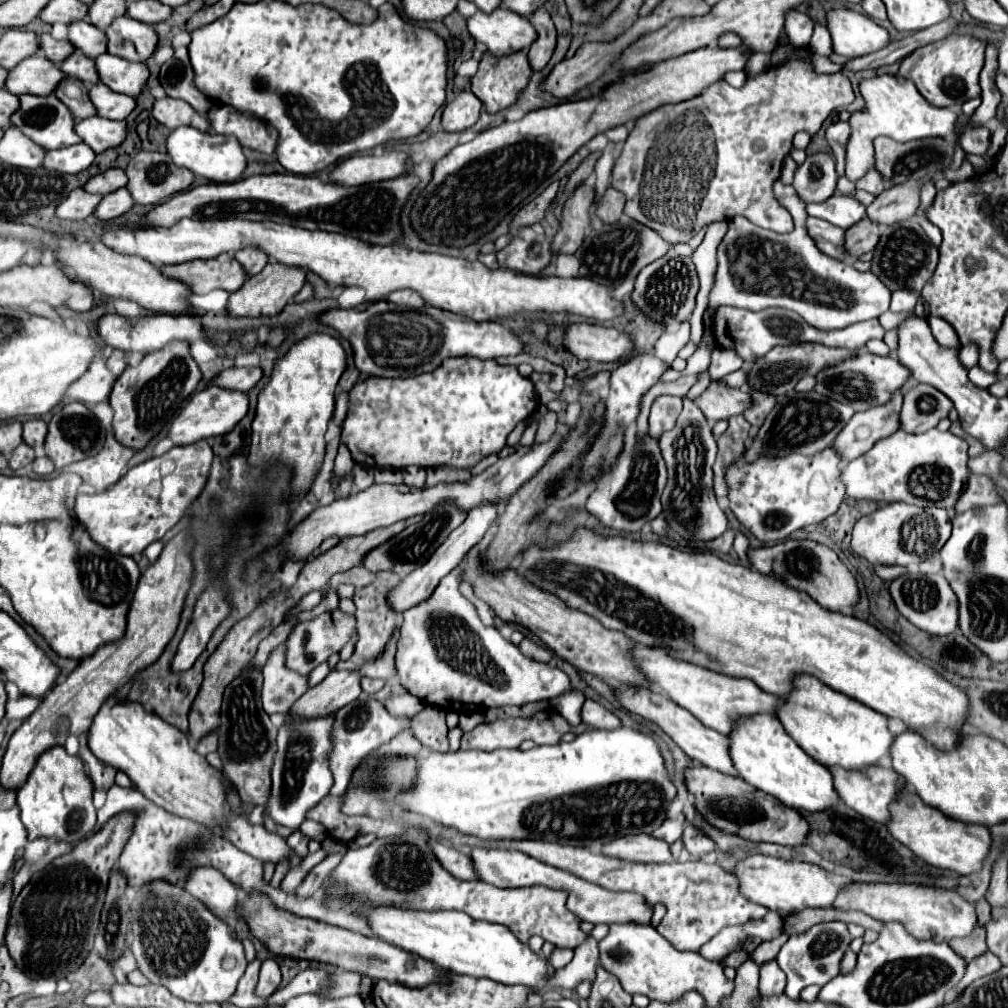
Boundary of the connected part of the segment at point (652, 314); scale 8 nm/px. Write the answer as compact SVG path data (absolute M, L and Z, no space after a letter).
M665 255L649 263L645 269L641 269L635 281L635 289L631 293L631 301L647 319L669 327L673 323L683 323L691 317L697 291L699 291L699 279L691 257Z

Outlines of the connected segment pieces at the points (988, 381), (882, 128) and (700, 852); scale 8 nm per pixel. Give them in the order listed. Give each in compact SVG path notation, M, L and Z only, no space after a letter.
M975 365L975 367L969 369L969 379L971 379L977 387L987 389L989 385L993 385L993 383L999 381L999 375L997 375L997 373L987 373L987 371L983 371L979 365Z
M875 75L859 83L859 91L865 99L865 108L851 113L851 137L847 141L847 179L855 181L867 173L873 165L873 139L879 135L891 137L895 141L913 141L923 137L947 137L955 131L959 115L951 109L933 107L923 99L913 83L897 75Z
M689 825L685 827L681 841L691 859L701 859L703 855L713 851L713 843L709 843L709 839L705 839L705 835L701 835L701 831L693 831L693 827L689 827Z

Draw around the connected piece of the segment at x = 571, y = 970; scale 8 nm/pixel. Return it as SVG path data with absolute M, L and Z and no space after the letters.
M587 937L583 945L579 945L575 949L575 957L573 961L559 969L555 973L555 977L549 981L547 987L537 989L537 995L543 995L549 987L567 987L567 989L575 989L579 981L583 979L593 979L595 975L595 967L599 965L599 949L597 949L597 941L593 937Z

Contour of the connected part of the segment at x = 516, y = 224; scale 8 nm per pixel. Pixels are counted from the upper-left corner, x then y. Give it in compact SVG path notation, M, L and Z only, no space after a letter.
M559 181L551 183L537 199L533 199L533 201L527 203L521 211L517 211L517 215L515 215L513 221L511 221L511 233L519 231L521 227L527 227L527 225L533 225L533 223L543 221L545 211L549 209L549 205L553 203L553 199L555 199L555 195L557 195L557 189L559 189Z

